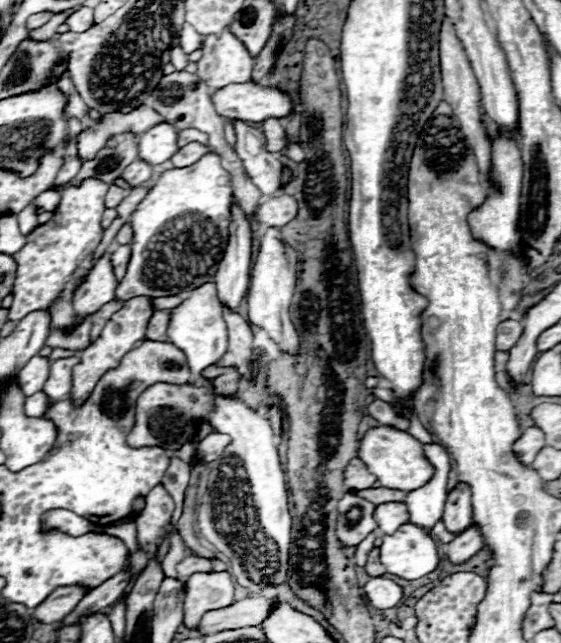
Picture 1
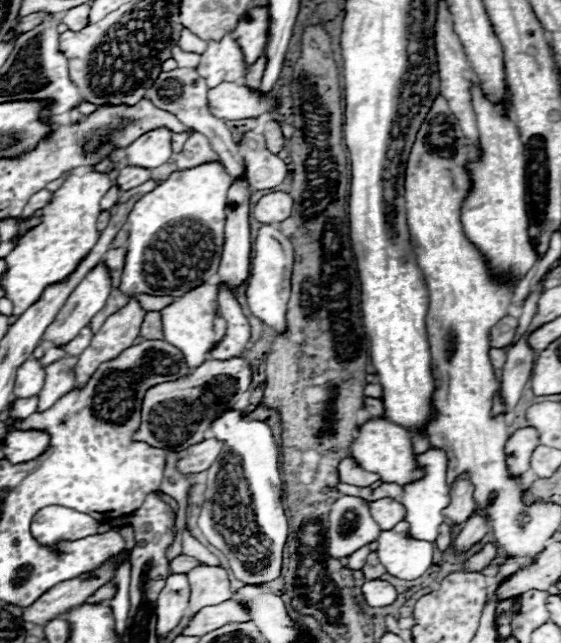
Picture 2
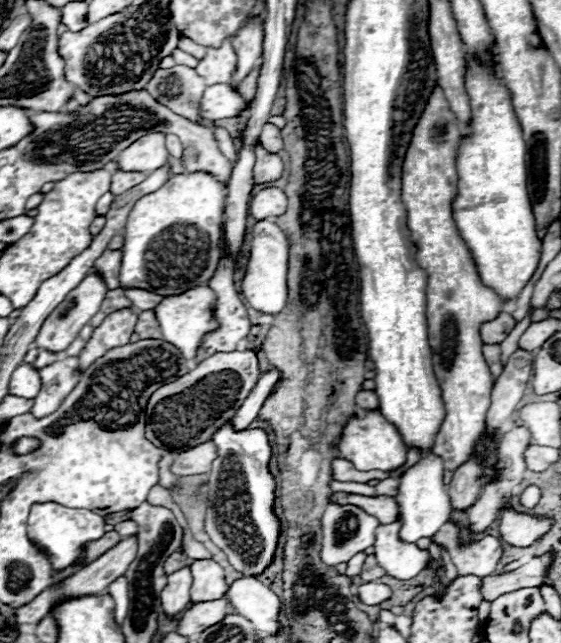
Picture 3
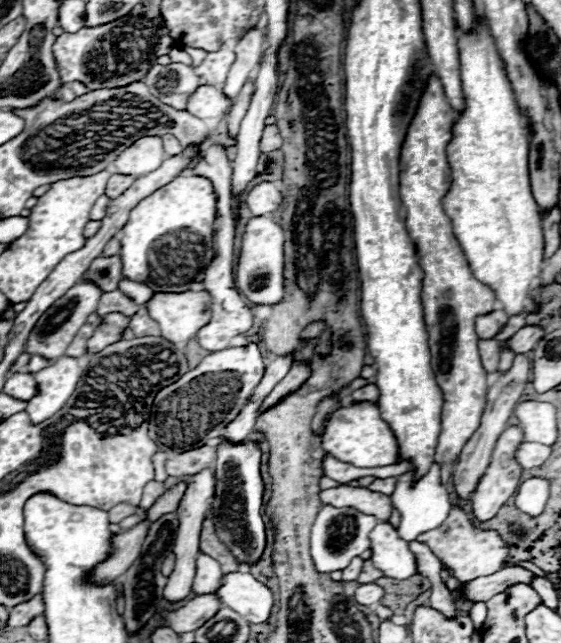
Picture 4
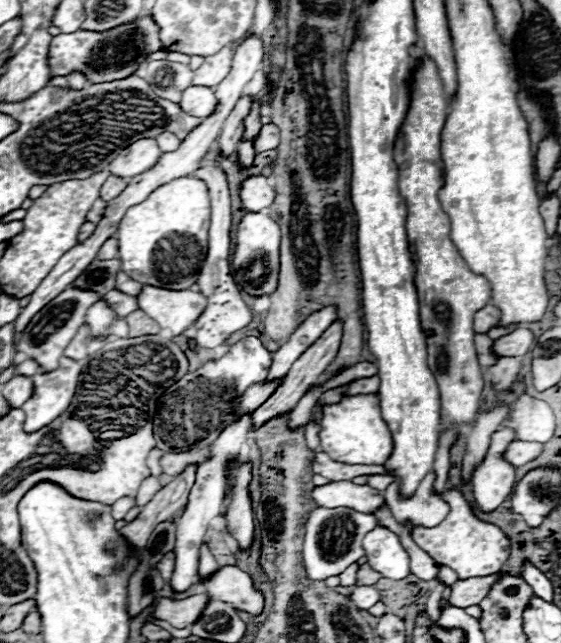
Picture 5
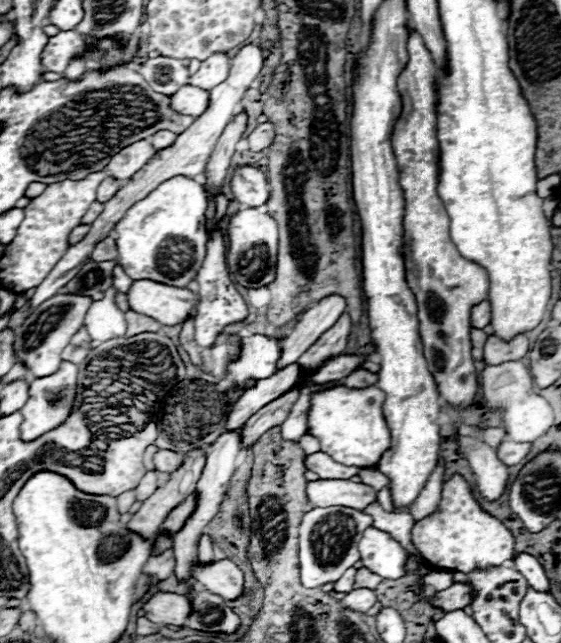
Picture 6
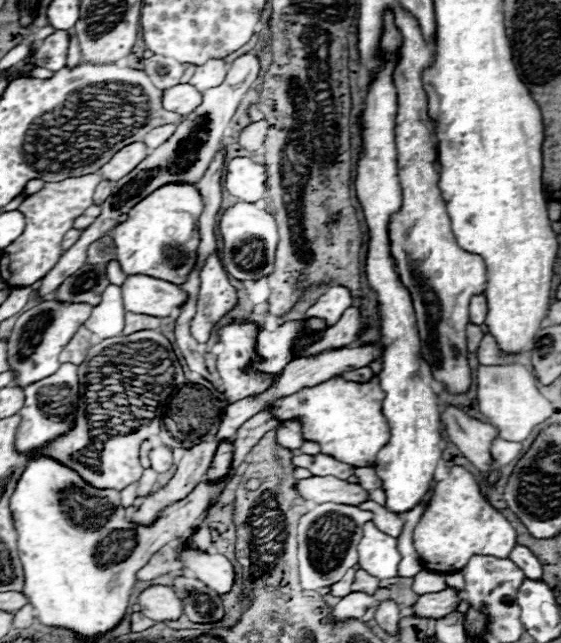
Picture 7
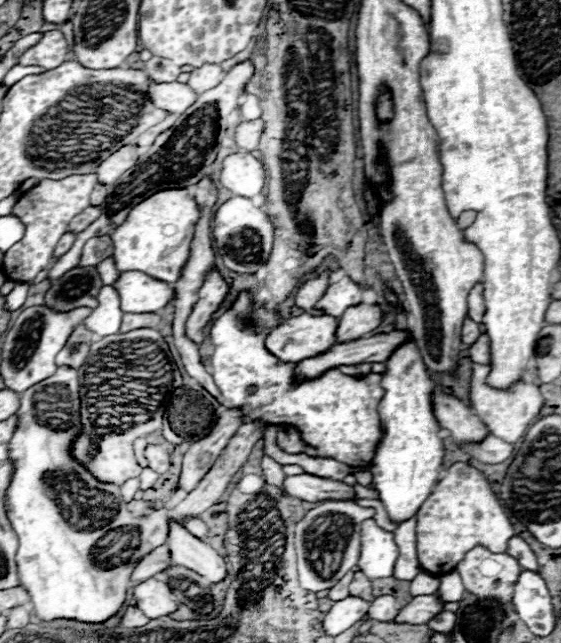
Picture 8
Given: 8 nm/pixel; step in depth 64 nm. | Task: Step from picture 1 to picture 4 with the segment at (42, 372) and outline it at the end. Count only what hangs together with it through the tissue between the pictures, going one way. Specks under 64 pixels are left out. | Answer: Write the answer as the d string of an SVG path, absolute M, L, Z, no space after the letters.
M16 372L8 376L2 392L16 400L30 400L36 394L36 380L28 372Z

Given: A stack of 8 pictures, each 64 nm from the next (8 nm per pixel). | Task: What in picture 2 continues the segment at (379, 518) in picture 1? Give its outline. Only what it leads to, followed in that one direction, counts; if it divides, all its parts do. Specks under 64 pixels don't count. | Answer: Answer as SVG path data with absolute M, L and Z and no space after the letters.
M374 500L374 502L368 502L368 508L372 518L380 524L382 530L390 530L400 520L404 520L404 514L406 514L398 500Z

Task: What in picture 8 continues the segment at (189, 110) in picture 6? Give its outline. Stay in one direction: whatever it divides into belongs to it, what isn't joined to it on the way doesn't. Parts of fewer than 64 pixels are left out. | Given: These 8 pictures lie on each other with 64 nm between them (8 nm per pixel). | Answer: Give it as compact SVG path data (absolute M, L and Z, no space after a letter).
M150 78L150 100L154 106L168 112L184 112L190 104L194 104L196 94L188 84L180 82L162 82L156 84Z

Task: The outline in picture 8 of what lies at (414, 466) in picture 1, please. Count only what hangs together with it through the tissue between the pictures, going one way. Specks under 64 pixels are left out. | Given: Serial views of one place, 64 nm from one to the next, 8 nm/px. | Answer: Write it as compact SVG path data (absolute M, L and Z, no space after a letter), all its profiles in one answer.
M248 290L240 292L232 306L210 322L210 340L214 352L212 378L224 398L222 406L240 408L250 420L262 420L274 426L294 426L306 444L312 444L322 458L334 458L350 466L366 466L382 438L378 404L384 396L380 374L368 374L362 380L342 374L338 368L314 378L294 382L296 362L280 362L266 348L266 336L282 324L278 310L266 306L254 308Z

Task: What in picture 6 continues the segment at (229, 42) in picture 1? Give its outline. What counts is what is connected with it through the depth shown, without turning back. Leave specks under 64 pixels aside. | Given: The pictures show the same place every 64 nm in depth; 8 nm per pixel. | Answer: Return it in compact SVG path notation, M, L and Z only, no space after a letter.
M214 54L200 64L198 72L190 78L190 84L210 90L226 80L228 68L230 68L230 58L226 54Z

